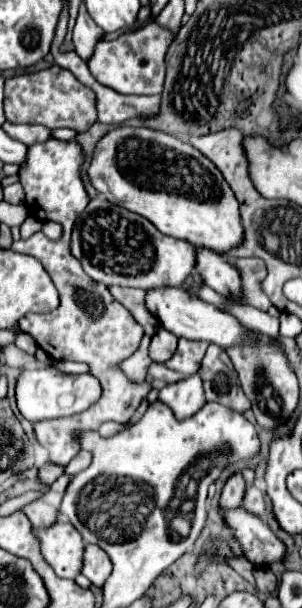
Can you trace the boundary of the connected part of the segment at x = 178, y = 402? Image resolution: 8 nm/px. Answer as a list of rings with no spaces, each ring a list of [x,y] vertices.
[[[194,373],[190,377],[184,377],[184,379],[180,379],[180,381],[172,383],[172,385],[162,387],[158,397],[168,407],[172,407],[172,411],[180,419],[190,417],[190,413],[196,413],[206,403],[202,381],[200,381],[198,373]]]

